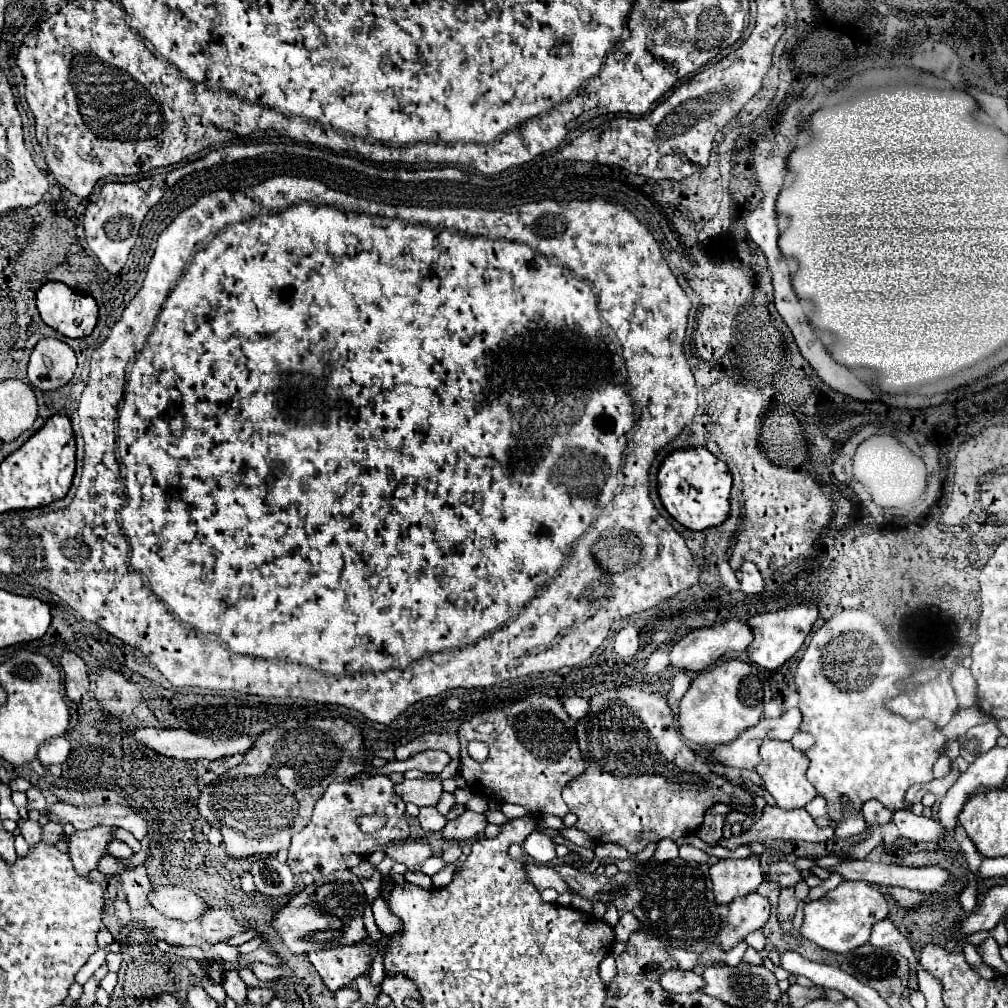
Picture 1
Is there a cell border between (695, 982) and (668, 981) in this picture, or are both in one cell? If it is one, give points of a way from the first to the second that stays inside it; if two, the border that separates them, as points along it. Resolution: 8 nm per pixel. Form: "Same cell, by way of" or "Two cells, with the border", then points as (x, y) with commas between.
Same cell, by way of (681, 986)

